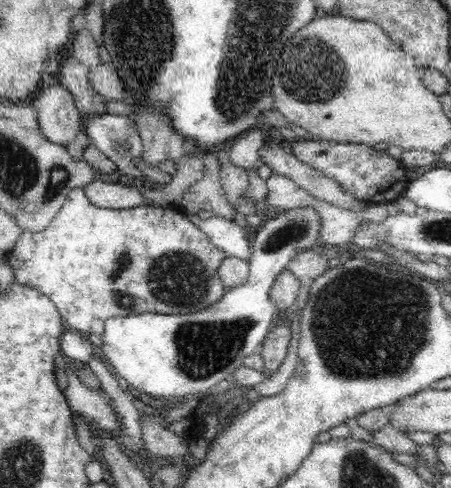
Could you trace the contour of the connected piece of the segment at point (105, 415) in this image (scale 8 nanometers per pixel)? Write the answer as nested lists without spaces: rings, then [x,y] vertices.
[[[68,368],[65,369],[65,375],[69,386],[63,394],[71,411],[83,417],[92,417],[97,427],[114,430],[115,415],[109,410],[105,402],[107,399],[103,399],[97,391],[88,391],[85,385],[80,383],[78,376]]]

